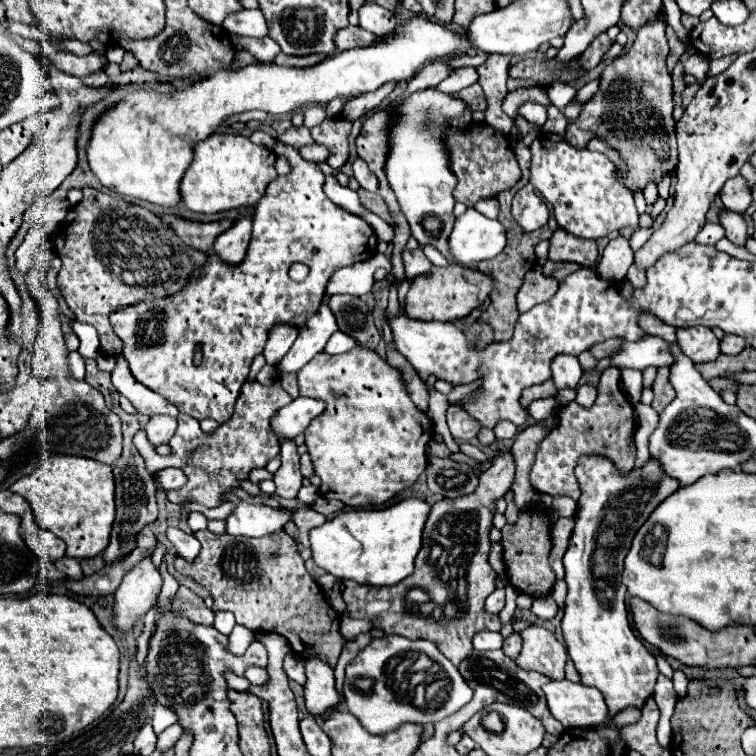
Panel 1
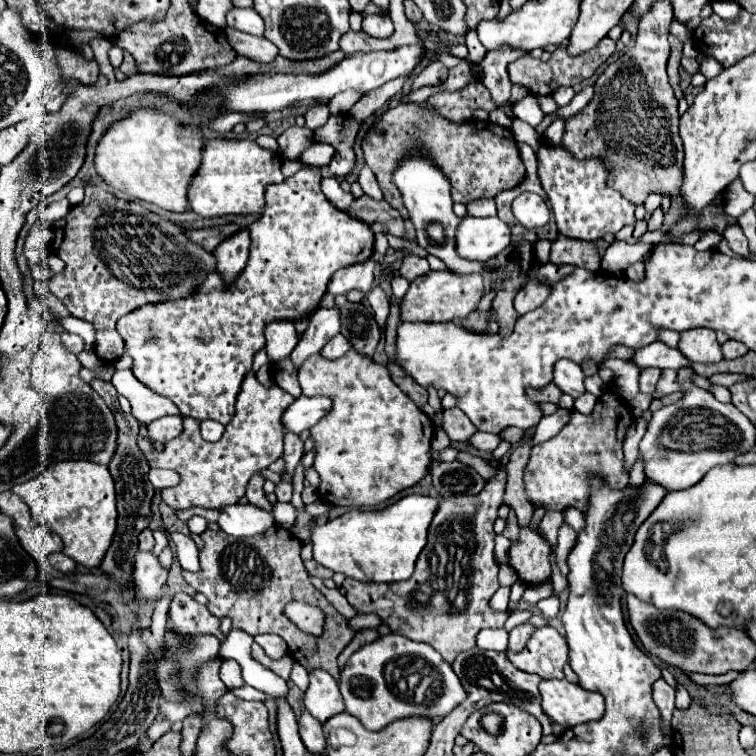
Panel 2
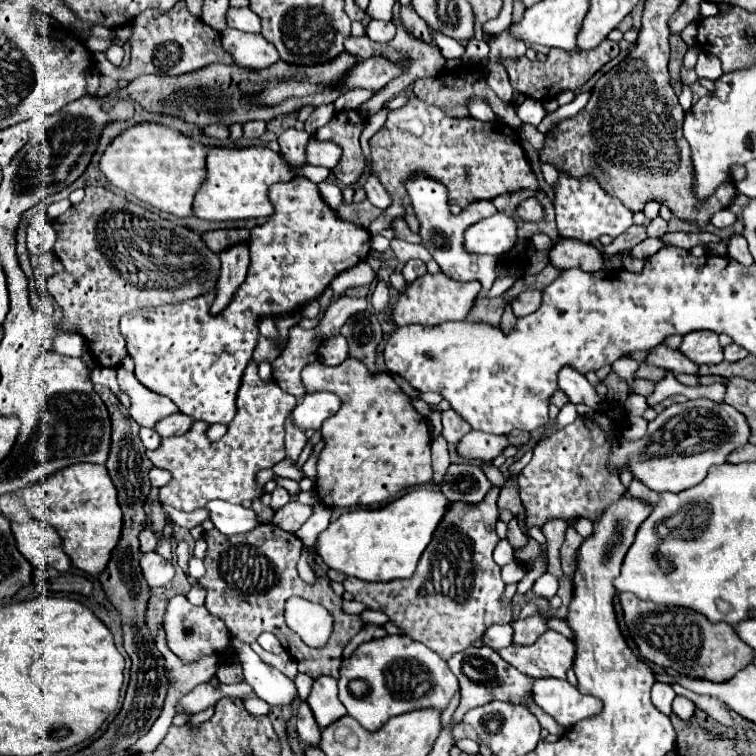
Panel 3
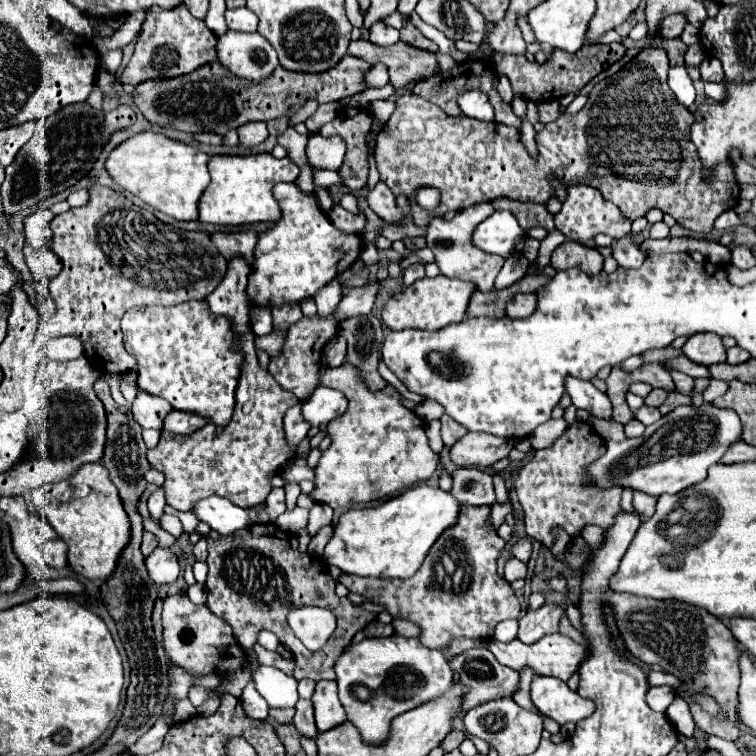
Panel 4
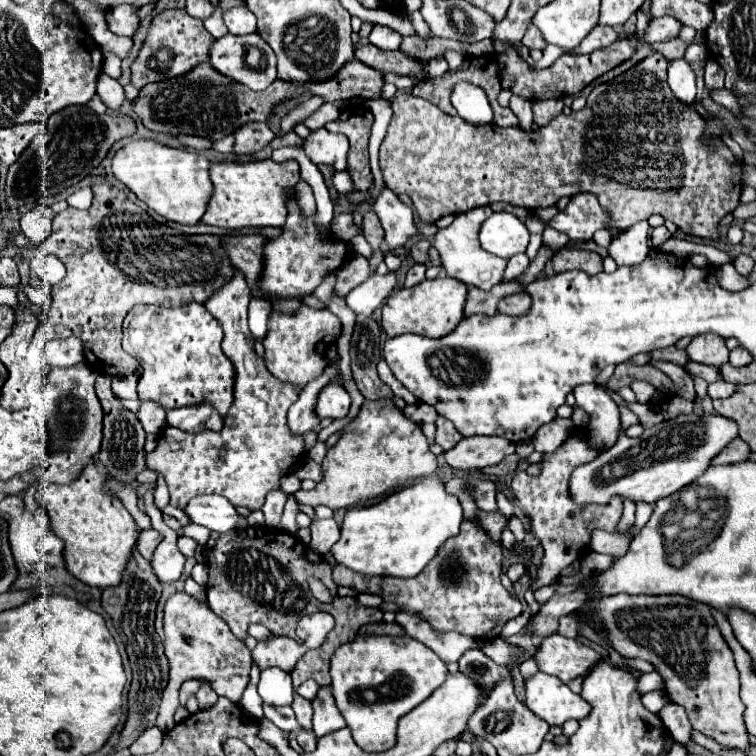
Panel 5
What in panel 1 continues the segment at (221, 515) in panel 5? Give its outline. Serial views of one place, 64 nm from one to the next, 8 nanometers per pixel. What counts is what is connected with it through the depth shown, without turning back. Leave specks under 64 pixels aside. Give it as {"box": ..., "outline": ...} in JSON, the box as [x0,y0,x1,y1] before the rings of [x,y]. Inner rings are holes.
{"box":[226,502,292,538],"outline":[[[238,502],[226,518],[226,532],[232,536],[262,538],[284,528],[292,520],[290,510],[274,510],[266,504]]]}

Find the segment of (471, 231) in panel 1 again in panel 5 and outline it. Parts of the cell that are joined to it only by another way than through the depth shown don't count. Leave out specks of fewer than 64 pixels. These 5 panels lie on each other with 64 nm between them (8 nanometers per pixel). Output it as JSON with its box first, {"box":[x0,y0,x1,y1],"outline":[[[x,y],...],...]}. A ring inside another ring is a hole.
{"box":[480,212,528,258],"outline":[[[494,212],[480,228],[482,248],[500,258],[512,258],[518,252],[526,252],[528,240],[528,228],[510,212]]]}

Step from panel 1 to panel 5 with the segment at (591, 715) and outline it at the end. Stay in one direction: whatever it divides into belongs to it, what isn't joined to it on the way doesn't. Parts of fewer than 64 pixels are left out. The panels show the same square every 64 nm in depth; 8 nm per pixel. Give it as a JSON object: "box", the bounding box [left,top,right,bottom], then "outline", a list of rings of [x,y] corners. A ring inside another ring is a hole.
{"box":[524,672,590,726],"outline":[[[536,672],[534,676],[524,678],[524,688],[524,704],[528,710],[546,720],[550,726],[562,726],[570,718],[582,720],[590,712],[590,704],[556,676]]]}

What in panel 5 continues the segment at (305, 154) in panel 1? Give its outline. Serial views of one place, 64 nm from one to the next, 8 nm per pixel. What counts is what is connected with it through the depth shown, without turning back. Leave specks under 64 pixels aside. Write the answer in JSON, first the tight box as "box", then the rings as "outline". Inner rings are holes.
{"box":[304,128,348,170],"outline":[[[326,128],[312,132],[304,140],[304,152],[314,164],[332,164],[336,170],[346,170],[348,138],[344,134],[332,134]]]}

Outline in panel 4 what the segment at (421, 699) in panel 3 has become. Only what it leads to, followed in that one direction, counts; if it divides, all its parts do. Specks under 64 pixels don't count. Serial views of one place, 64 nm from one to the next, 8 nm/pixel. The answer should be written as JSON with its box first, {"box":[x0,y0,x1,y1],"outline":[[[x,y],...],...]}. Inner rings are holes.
{"box":[336,636,454,746],"outline":[[[388,636],[388,638],[366,638],[358,644],[350,644],[348,648],[344,648],[344,652],[338,656],[336,666],[336,684],[338,684],[338,698],[346,710],[348,720],[358,728],[362,740],[370,746],[380,746],[388,740],[390,734],[390,722],[398,716],[404,714],[432,698],[436,698],[440,692],[448,690],[454,676],[452,670],[448,666],[448,660],[438,652],[438,650],[430,650],[424,644],[420,644],[420,640],[416,638],[404,638],[404,636]],[[354,686],[366,686],[370,690],[370,698],[368,700],[360,700],[354,696],[352,688]]]}

